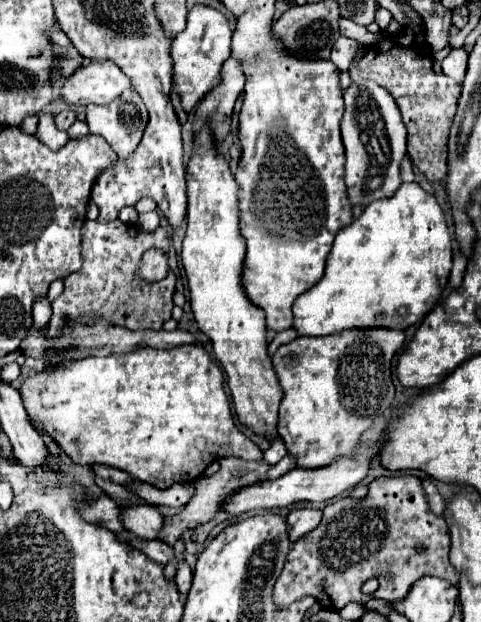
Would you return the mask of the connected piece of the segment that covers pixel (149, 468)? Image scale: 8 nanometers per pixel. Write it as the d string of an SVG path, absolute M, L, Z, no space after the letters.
M197 344L177 346L171 350L141 348L129 354L67 362L61 368L57 366L31 374L23 380L19 392L31 426L53 438L75 464L107 464L129 472L133 478L159 490L165 490L175 482L195 482L211 462L227 456L243 460L263 458L261 450L247 440L233 422L229 400L223 390L221 368L211 360L205 348Z

